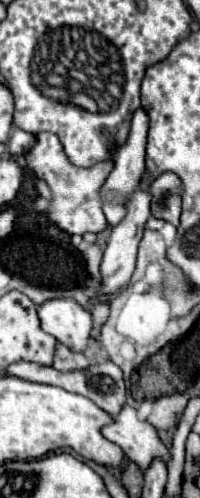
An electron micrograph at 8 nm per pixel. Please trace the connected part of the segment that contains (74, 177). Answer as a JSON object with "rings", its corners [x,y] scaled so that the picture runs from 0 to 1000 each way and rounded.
{"rings":[[[190,267],[170,291],[120,311],[140,335],[230,363],[270,400],[240,420],[250,444],[270,444],[310,464],[350,472],[420,472],[420,468],[500,468],[530,460],[530,436],[510,428],[510,400],[500,376],[520,371],[540,347],[560,343],[560,319],[510,323],[450,339],[370,335],[340,315],[320,311],[310,287],[270,267]]]}

